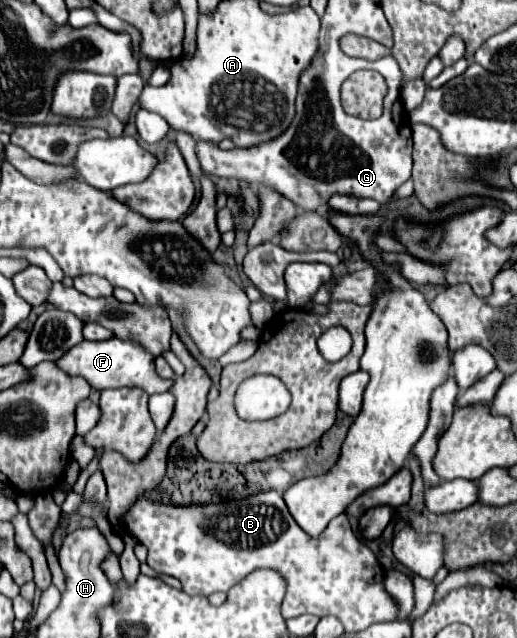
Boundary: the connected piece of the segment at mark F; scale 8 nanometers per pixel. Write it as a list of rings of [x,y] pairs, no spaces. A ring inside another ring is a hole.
[[[111,337],[107,341],[81,341],[77,347],[73,347],[65,357],[57,361],[57,365],[67,371],[69,375],[81,375],[89,381],[91,387],[105,391],[105,389],[121,389],[121,387],[139,387],[145,393],[163,393],[169,391],[171,379],[161,379],[155,373],[155,357],[149,355],[141,347],[141,343],[135,341],[123,341],[117,337]]]

